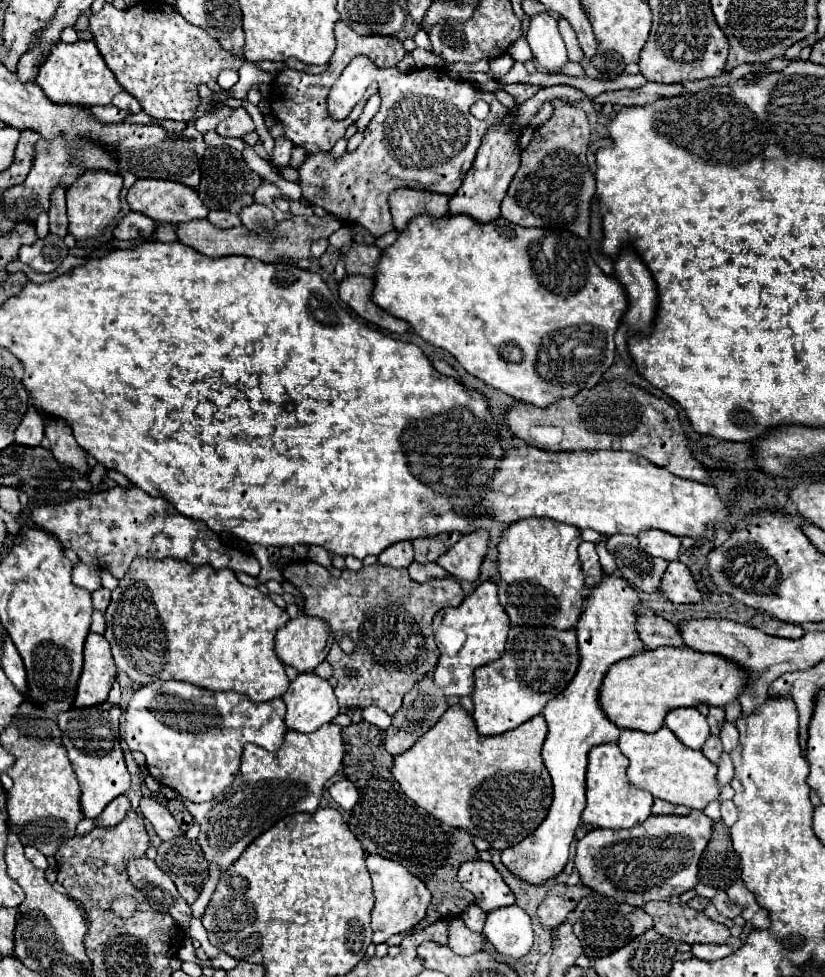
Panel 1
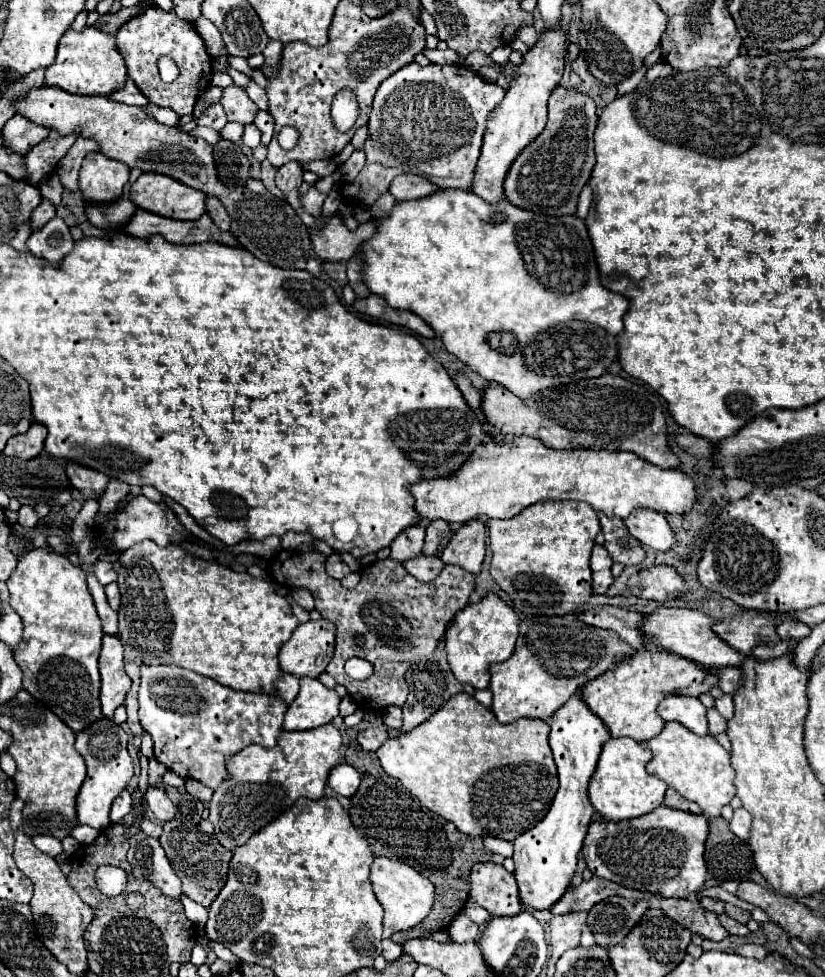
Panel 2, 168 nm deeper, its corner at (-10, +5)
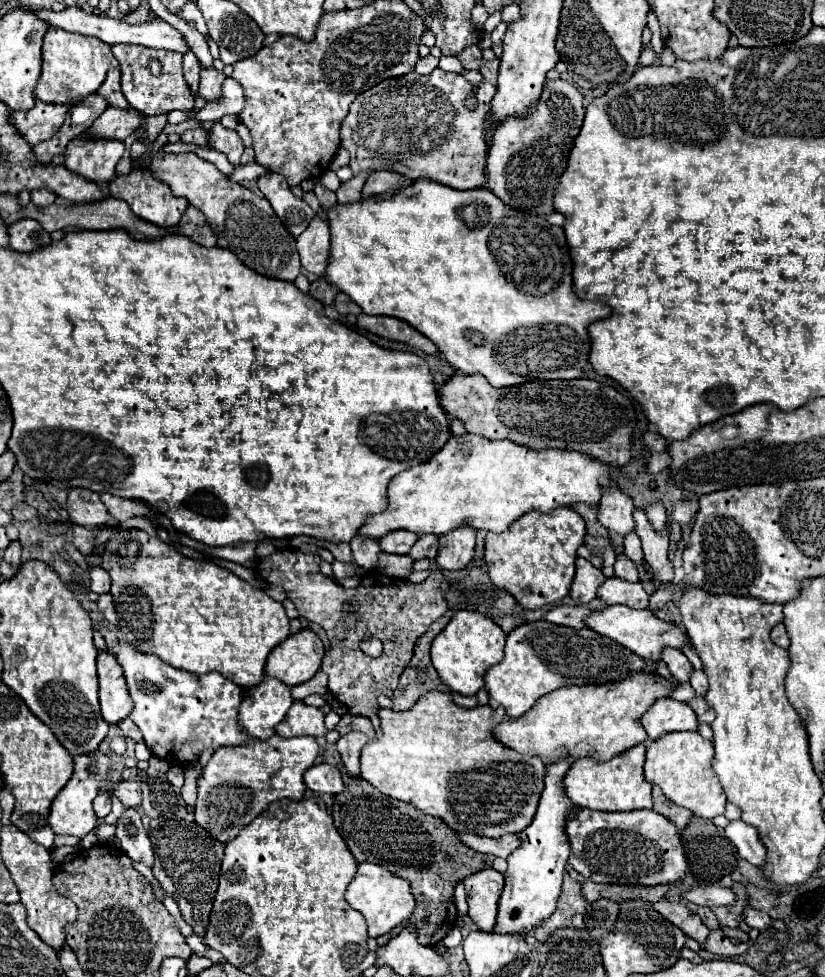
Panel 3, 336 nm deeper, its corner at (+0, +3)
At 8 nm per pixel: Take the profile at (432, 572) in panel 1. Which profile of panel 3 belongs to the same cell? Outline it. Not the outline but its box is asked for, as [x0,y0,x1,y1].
[380,554,414,578]

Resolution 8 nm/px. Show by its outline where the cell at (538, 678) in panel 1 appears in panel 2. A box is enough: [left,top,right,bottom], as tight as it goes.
[490,616,632,724]

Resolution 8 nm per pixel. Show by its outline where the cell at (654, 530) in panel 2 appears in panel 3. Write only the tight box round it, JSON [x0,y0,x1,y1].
[598,488,636,536]

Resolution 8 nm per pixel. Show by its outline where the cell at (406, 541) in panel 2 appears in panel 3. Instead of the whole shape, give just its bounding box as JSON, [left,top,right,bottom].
[380,530,418,554]

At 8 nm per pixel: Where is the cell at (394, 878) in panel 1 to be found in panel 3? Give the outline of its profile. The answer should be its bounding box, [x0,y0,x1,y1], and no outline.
[346,862,416,938]

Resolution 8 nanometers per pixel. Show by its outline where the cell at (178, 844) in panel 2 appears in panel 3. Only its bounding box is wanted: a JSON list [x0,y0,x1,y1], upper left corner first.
[150,818,224,936]

